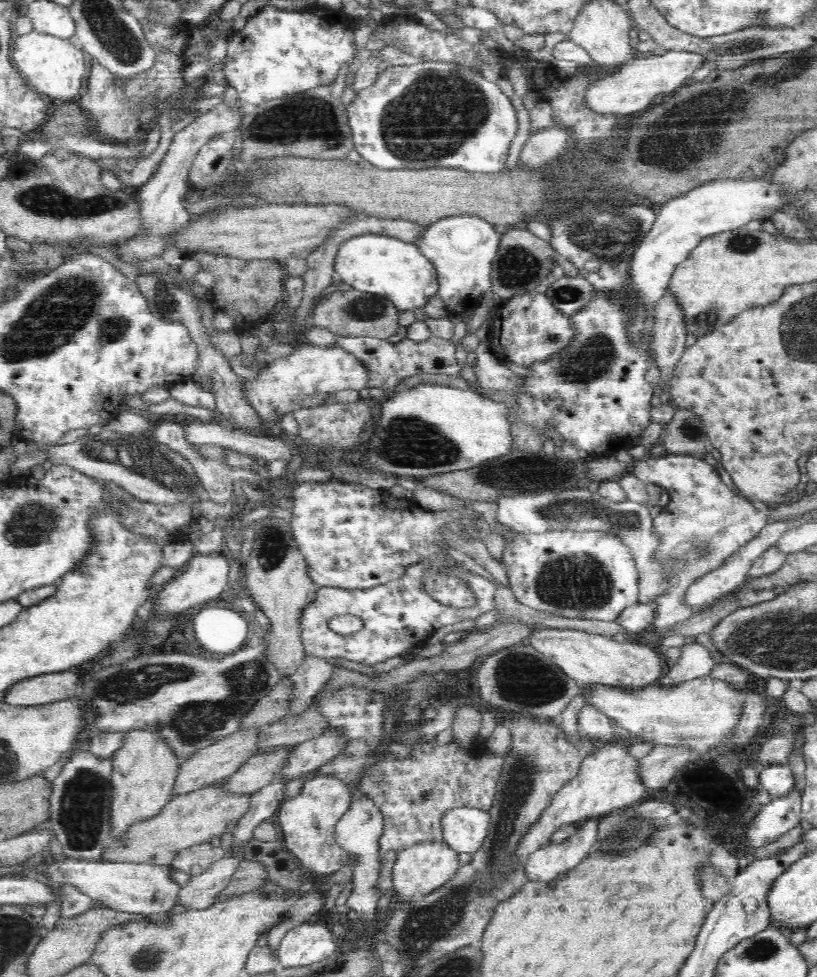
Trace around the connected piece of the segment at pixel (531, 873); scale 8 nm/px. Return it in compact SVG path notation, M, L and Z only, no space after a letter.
M598 818L581 821L578 825L578 832L564 842L542 846L528 856L524 870L530 882L550 882L558 878L600 846Z

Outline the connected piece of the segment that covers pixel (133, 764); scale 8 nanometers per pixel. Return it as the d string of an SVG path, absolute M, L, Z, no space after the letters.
M128 730L124 732L124 744L112 756L112 764L111 837L126 838L130 826L156 816L176 795L174 782L176 782L179 762L173 750L161 738L159 730Z

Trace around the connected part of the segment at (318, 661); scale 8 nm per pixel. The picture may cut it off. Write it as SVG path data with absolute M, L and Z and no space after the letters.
M307 654L298 670L289 677L294 692L290 698L288 715L297 715L312 705L316 694L323 690L332 677L333 670L334 665L330 660Z

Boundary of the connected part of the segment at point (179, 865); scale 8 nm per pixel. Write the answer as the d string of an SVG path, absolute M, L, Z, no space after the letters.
M209 841L179 850L170 865L190 877L196 877L202 875L213 862L226 856L228 852L221 847L212 847Z

